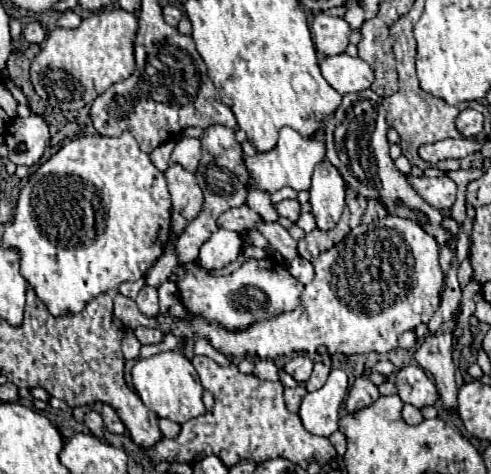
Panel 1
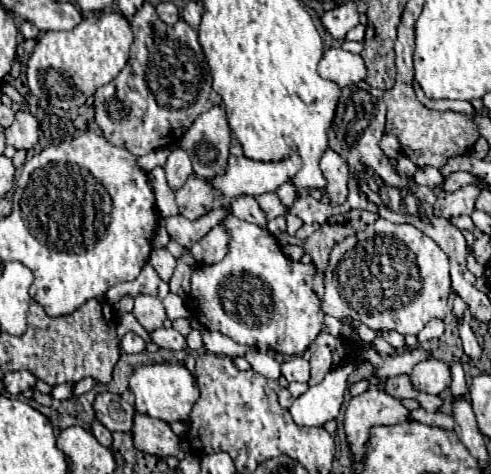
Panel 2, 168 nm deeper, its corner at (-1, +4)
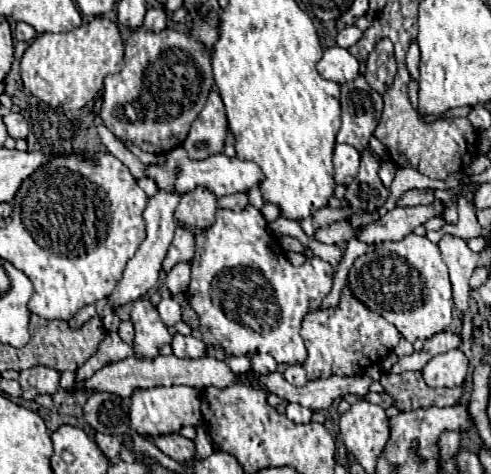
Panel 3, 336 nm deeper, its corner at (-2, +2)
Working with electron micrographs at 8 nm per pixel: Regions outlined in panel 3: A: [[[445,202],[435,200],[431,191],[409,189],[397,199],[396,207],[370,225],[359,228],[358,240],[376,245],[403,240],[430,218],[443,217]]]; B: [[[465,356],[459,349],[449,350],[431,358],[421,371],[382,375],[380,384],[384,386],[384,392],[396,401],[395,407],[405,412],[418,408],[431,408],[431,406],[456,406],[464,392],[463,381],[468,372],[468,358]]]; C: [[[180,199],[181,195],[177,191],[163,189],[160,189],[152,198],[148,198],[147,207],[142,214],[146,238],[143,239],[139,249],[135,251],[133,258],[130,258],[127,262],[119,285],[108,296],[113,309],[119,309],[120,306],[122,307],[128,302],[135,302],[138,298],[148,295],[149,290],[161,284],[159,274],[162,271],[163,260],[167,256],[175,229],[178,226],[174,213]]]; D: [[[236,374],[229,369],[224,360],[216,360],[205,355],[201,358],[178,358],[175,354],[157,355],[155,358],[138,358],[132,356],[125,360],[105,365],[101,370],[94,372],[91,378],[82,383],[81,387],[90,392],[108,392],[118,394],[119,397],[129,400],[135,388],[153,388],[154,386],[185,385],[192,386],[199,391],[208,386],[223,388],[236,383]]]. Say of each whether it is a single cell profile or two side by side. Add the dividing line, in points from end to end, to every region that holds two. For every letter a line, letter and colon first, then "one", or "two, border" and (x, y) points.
A: two, border (434, 200), (428, 204), (396, 207)
B: two, border (421, 371), (422, 379), (431, 387), (462, 386)
C: one
D: one

